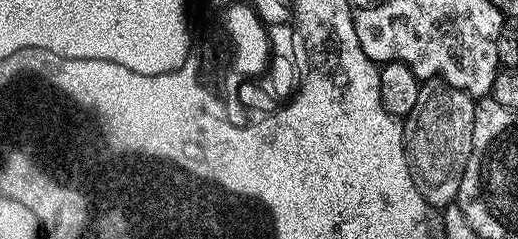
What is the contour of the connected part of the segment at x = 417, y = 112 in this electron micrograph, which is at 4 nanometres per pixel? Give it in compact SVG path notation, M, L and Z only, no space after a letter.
M429 79L419 91L419 103L411 115L403 119L405 134L405 158L411 171L411 179L438 211L452 206L459 195L459 183L463 183L463 171L467 171L467 159L471 159L471 131L475 131L475 107L477 101L459 87L451 87L440 79Z

